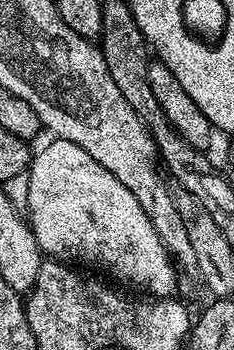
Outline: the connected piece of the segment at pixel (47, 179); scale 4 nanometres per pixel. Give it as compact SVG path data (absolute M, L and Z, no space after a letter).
M55 138L40 154L38 151L32 157L29 167L29 196L25 210L29 215L29 225L32 232L35 233L37 244L48 259L71 260L67 258L76 258L77 261L88 262L91 266L99 265L105 273L112 274L116 278L116 280L114 279L116 283L124 282L127 286L136 286L139 289L136 291L146 292L156 298L169 298L176 293L174 290L177 272L171 254L161 244L161 236L157 236L157 228L153 228L153 224L149 224L149 216L145 216L145 211L141 209L141 204L137 204L133 192L129 192L129 188L125 188L125 184L121 184L121 180L117 180L117 176L113 176L113 172L109 172L109 168L101 168L101 164L97 164L97 160L93 160L93 156L89 156L89 152L85 152L85 148L77 148L77 144L64 138Z

